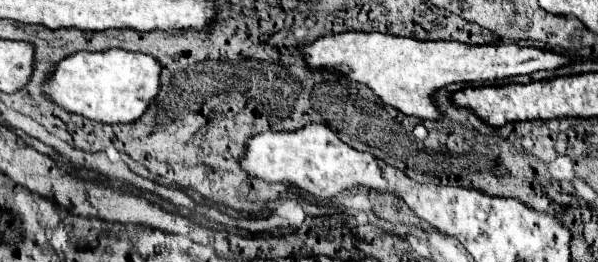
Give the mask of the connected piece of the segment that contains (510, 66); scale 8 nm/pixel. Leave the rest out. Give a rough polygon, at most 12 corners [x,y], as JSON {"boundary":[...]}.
{"boundary":[[377,31],[301,47],[309,69],[345,71],[403,115],[459,81],[557,69],[571,57]]}

